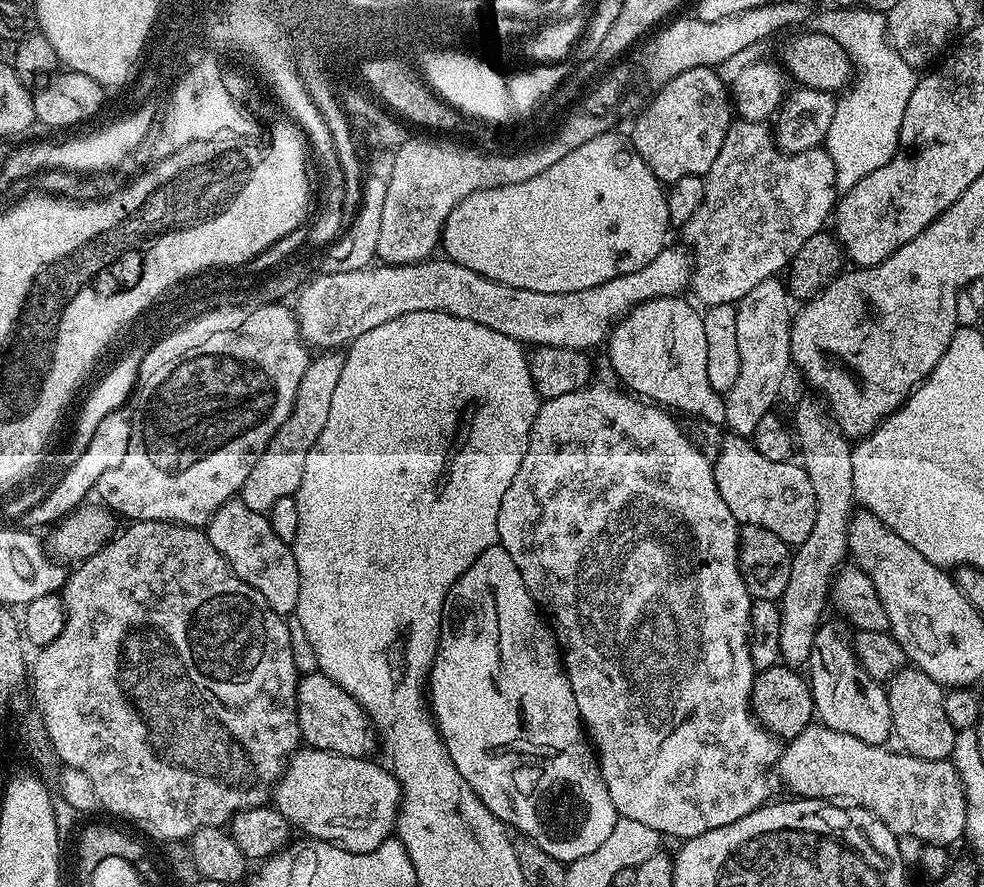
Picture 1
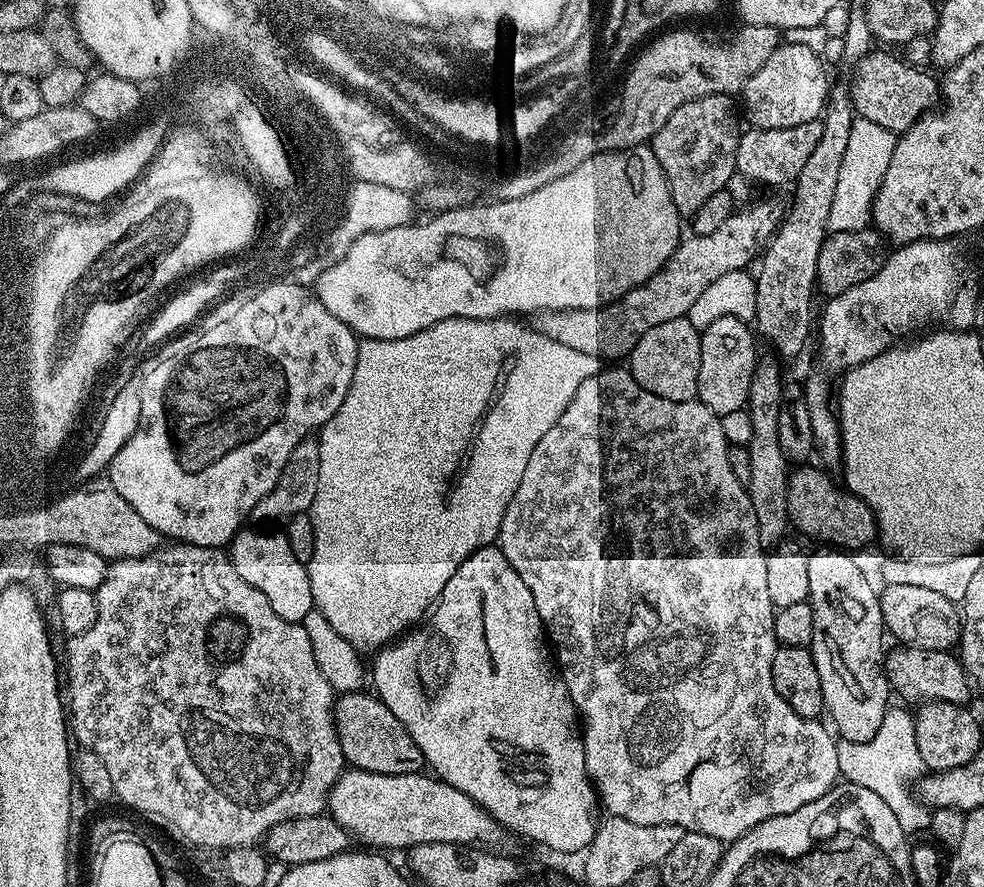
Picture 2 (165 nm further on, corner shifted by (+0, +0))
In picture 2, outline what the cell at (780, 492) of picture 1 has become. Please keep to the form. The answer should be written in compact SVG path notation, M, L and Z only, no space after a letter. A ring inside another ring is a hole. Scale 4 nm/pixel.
M800 466L797 468L800 468L791 473L788 478L788 518L791 524L791 527L795 529L797 528L798 531L800 532L805 532L806 535L808 536L821 536L822 539L821 541L824 542L831 542L833 545L839 546L841 549L844 550L856 550L852 548L864 548L867 546L868 543L871 542L873 539L874 541L877 539L878 536L878 529L876 526L876 516L872 511L870 510L870 506L868 503L865 502L862 498L858 498L857 496L853 496L851 492L845 490L839 483L836 484L834 481L831 480L830 477L827 476L826 473L823 472L822 469L820 468L804 468L808 466Z

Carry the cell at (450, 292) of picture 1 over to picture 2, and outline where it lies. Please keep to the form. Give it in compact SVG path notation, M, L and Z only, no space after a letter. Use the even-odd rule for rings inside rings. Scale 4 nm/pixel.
M764 200L756 203L753 207L746 206L734 210L730 218L726 218L714 230L714 234L705 236L689 235L681 239L680 245L674 250L674 254L661 266L659 270L651 276L644 284L629 290L625 296L619 300L613 300L612 303L604 305L602 308L591 308L590 310L566 310L565 312L541 312L535 317L534 327L537 332L546 334L546 338L554 338L556 342L562 342L564 346L574 346L574 350L586 350L588 354L594 354L599 357L601 354L608 362L620 362L620 359L631 357L632 347L654 326L662 322L670 322L687 317L696 298L700 296L702 290L716 278L728 274L728 272L745 269L752 258L754 252L757 252L767 245L768 241L775 235L779 227L780 213L770 201Z

